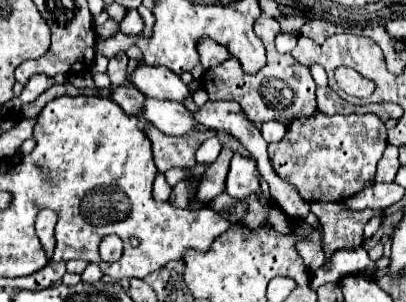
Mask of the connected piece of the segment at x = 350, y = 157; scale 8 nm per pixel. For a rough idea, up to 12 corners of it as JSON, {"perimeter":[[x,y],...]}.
{"perimeter":[[376,115],[298,117],[268,145],[302,199],[342,203],[374,183]]}

